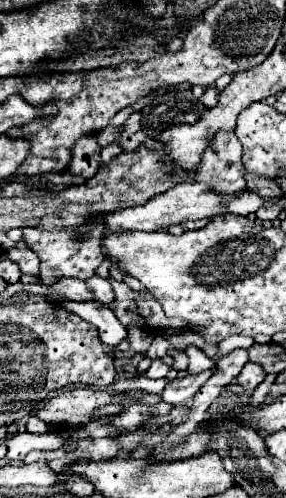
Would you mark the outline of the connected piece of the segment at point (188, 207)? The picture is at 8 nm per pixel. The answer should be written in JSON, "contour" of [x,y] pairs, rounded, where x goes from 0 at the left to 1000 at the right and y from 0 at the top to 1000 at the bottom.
{"contour":[[[626,367],[612,376],[598,376],[598,384],[577,384],[570,392],[542,392],[542,400],[528,400],[528,408],[514,412],[486,412],[486,416],[444,416],[444,420],[416,420],[374,432],[374,452],[388,464],[556,464],[570,456],[591,452],[619,452],[619,448],[647,448],[661,440],[710,440],[710,436],[752,436],[752,432],[780,432],[780,428],[822,428],[822,432],[871,432],[892,428],[906,416],[920,412],[913,396],[857,384],[836,396],[787,396],[752,392],[731,371],[710,367]]]}

